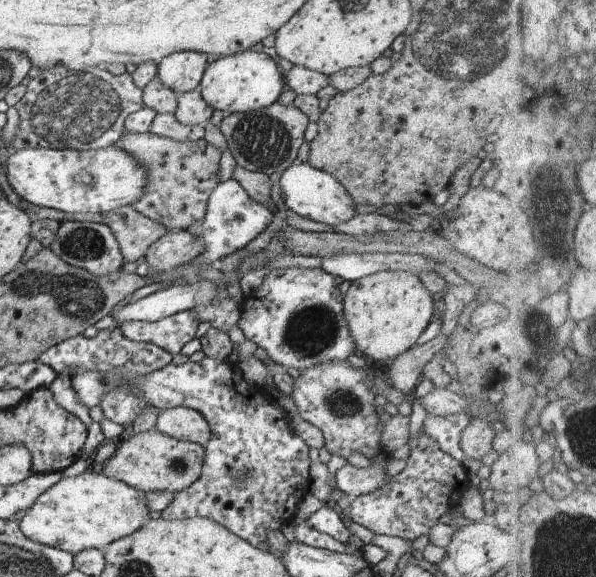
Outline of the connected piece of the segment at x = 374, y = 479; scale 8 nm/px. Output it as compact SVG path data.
M384 454L380 459L371 460L372 465L367 469L357 469L353 465L341 467L336 474L338 489L347 496L361 496L380 489L390 480L385 472L386 464L392 458Z

